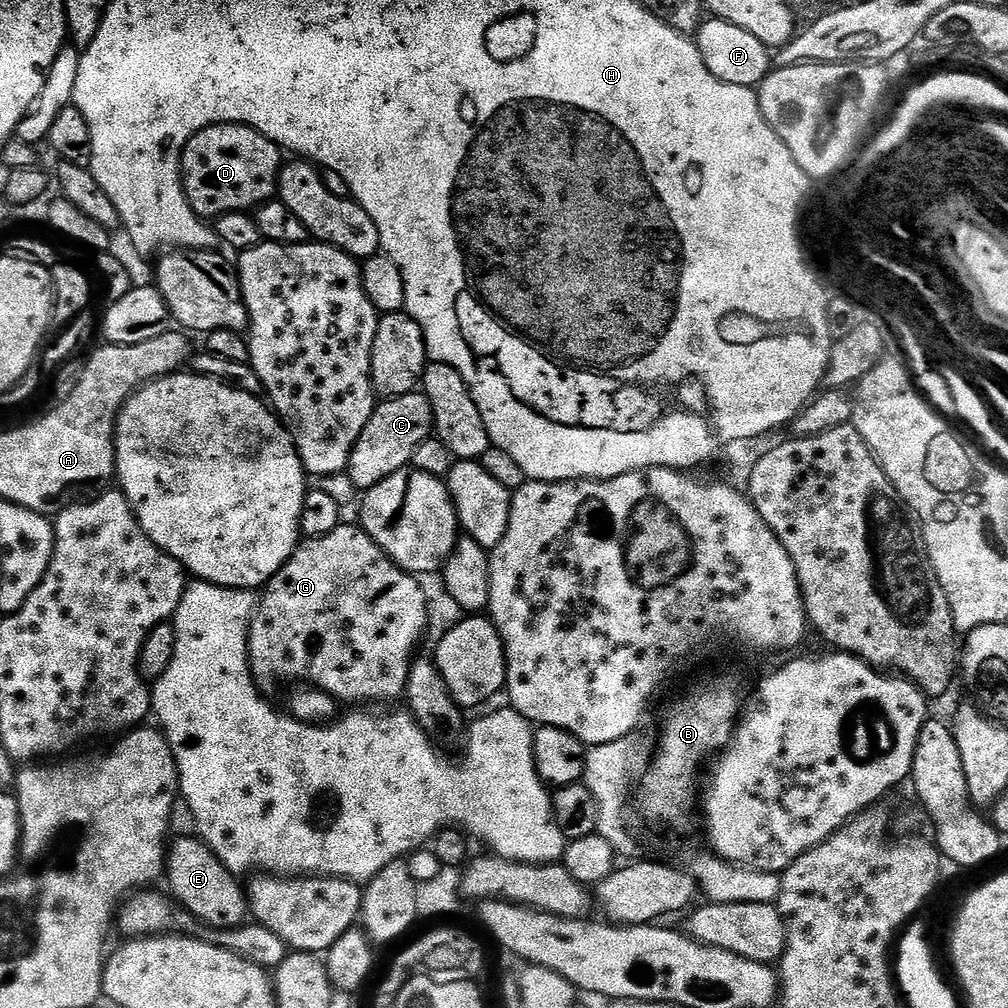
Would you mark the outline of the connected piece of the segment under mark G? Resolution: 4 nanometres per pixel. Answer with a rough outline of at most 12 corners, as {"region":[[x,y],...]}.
{"region":[[363,528],[301,539],[248,632],[261,689],[400,700],[420,581]]}

